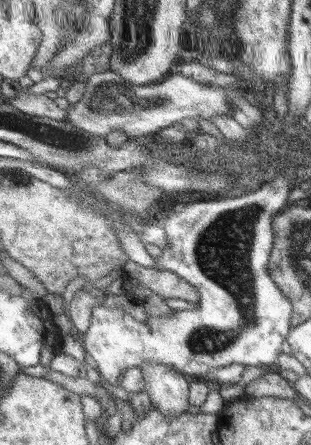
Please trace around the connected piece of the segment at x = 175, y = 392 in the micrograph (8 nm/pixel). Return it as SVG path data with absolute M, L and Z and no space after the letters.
M145 362L140 370L145 377L144 390L150 395L150 401L157 405L155 409L167 416L187 412L189 377L169 366L151 362Z

